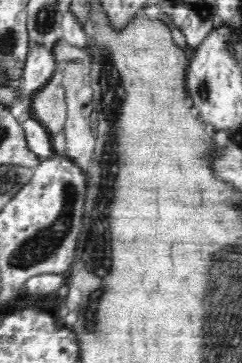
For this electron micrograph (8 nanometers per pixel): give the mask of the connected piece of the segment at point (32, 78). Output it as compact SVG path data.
M34 44L29 48L25 59L24 83L20 85L22 89L21 100L30 105L32 96L50 79L57 79L54 74L54 54L53 51L44 48L42 44Z

